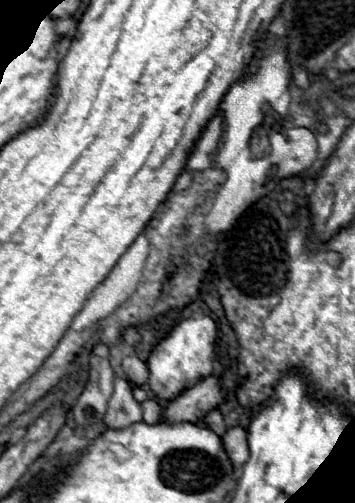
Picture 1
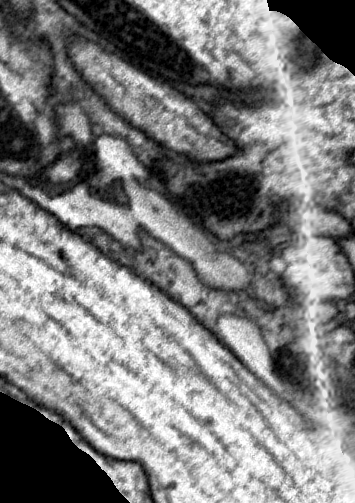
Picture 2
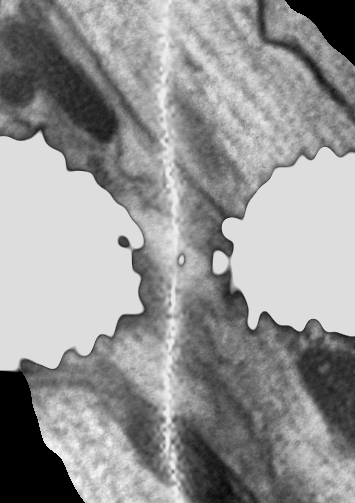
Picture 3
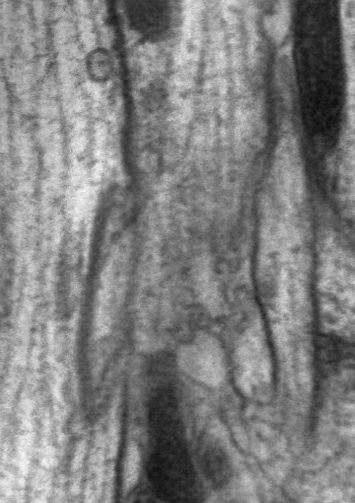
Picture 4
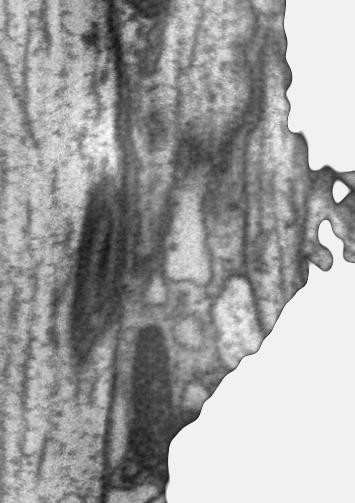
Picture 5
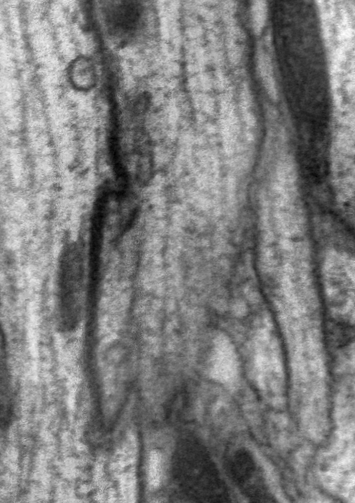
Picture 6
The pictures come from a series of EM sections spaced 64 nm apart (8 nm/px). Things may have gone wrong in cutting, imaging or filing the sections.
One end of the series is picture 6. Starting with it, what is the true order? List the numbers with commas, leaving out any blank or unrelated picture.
6, 4, 5, 3, 2, 1

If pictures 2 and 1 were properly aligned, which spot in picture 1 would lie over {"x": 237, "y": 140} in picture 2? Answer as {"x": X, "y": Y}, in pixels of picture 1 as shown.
{"x": 318, "y": 270}

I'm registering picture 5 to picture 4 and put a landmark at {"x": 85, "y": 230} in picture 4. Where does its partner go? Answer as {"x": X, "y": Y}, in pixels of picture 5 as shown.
{"x": 75, "y": 204}

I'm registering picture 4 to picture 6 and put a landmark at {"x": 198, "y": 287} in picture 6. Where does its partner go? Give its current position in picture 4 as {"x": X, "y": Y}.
{"x": 194, "y": 289}

